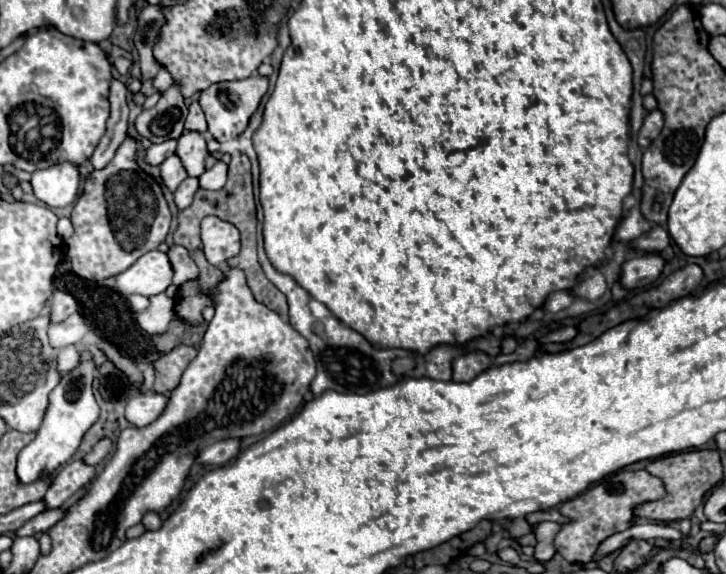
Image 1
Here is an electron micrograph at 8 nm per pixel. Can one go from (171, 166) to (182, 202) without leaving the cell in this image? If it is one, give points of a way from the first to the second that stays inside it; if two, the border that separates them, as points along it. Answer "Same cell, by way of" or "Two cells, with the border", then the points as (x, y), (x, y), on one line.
Two cells, with the border (174, 193), (178, 189), (178, 186), (180, 186), (180, 184), (182, 184), (182, 182), (184, 182), (184, 180), (186, 180), (186, 178), (189, 177)

